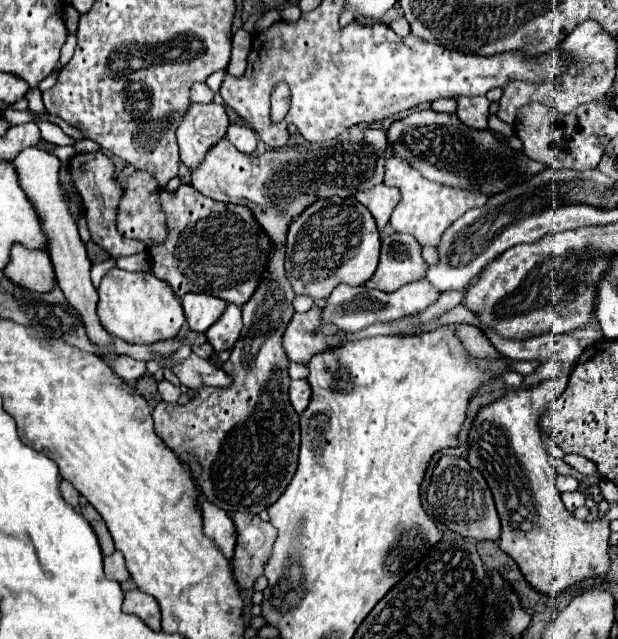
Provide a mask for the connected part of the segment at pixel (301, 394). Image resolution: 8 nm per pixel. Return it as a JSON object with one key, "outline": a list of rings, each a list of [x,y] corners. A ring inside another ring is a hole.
{"outline":[[[292,380],[290,382],[288,396],[290,396],[290,404],[300,414],[308,406],[308,400],[310,400],[310,384],[306,380]]]}

